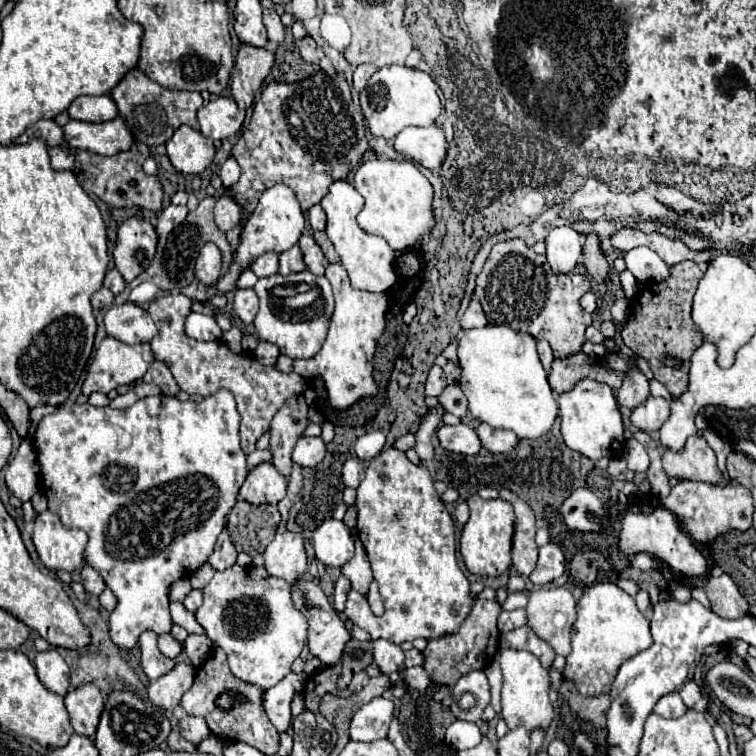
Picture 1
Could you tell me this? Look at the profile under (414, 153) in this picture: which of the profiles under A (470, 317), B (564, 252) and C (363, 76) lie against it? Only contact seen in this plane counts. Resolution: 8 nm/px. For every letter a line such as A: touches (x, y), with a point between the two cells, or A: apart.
A: apart
B: apart
C: apart

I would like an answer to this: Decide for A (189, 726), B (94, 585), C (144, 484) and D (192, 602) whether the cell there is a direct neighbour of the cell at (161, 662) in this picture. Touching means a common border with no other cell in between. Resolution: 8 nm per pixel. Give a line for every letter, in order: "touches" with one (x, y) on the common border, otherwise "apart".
A: apart
B: apart
C: touches (146, 631)
D: apart

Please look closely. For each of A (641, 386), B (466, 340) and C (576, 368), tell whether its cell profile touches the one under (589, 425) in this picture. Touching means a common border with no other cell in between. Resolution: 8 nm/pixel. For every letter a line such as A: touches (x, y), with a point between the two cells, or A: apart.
A: touches (616, 400)
B: touches (558, 405)
C: touches (589, 379)

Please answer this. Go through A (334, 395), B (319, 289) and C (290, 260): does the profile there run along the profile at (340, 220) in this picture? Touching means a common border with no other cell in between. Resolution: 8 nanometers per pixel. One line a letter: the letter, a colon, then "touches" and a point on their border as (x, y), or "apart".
A: touches (353, 286)
B: apart
C: apart

